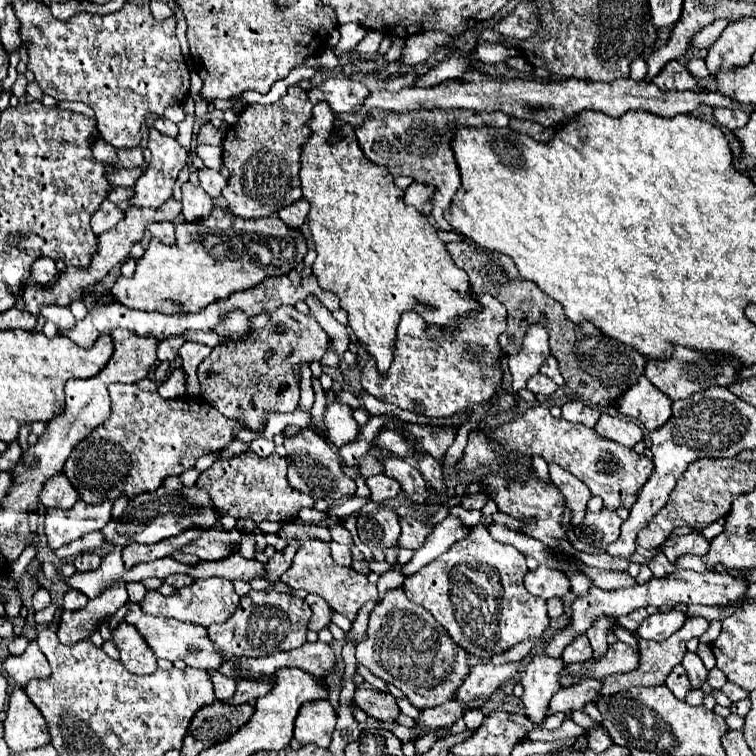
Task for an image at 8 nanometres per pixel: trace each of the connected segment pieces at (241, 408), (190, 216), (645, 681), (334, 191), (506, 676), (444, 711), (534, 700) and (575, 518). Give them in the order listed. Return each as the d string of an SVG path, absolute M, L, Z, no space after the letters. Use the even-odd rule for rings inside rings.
M281 306L271 312L265 328L253 332L241 344L213 348L209 358L199 364L197 378L201 384L201 398L225 416L241 416L245 428L259 430L267 414L277 410L293 412L297 408L299 362L321 360L329 346L331 338L313 314L301 314L295 306Z
M185 182L181 186L181 192L183 192L183 198L181 198L183 212L181 214L185 220L199 220L213 210L213 200L201 186L193 186L191 182Z
M689 616L685 620L685 624L673 632L667 640L661 640L661 642L653 642L653 640L643 640L639 638L639 644L641 644L641 662L639 662L639 668L633 670L633 672L625 672L625 674L617 674L617 676L607 676L605 682L603 682L603 694L617 694L617 692L623 692L623 690L629 690L631 686L657 686L657 684L663 684L665 678L669 676L669 672L673 670L673 666L677 666L683 656L685 656L685 644L687 640L694 637L700 637L707 628L709 628L709 620L701 618L701 616Z
M317 102L313 106L313 112L311 112L311 120L309 120L309 128L313 136L307 138L307 142L301 146L301 172L299 172L299 178L301 178L301 188L303 188L303 198L309 200L311 204L311 212L309 212L309 228L311 228L311 234L313 234L313 240L315 240L315 250L317 250L317 260L313 262L313 274L317 276L317 282L323 290L331 290L339 296L341 300L341 308L347 310L349 314L349 326L353 328L357 340L367 348L369 354L375 356L377 360L377 368L379 372L387 372L389 370L389 364L393 360L393 340L395 340L395 330L397 330L397 322L399 322L399 316L401 312L405 310L415 310L415 312L421 312L421 316L425 316L425 320L429 320L429 324L439 324L439 326L445 326L445 324L451 324L453 320L459 320L461 316L469 314L471 310L479 310L481 306L471 298L471 288L469 288L469 280L465 276L465 272L461 272L451 256L447 254L445 250L445 242L439 240L437 236L437 230L429 224L429 218L423 216L421 212L417 212L415 208L409 208L405 202L403 202L403 190L399 190L395 184L393 184L393 176L389 174L389 170L385 166L377 166L373 162L369 162L369 158L365 158L361 146L359 146L359 140L355 138L355 130L351 124L341 124L341 128L335 126L335 120L337 120L337 114L333 114L333 110L329 108L327 102ZM331 136L337 136L335 142L331 142Z
M479 662L471 666L469 676L465 678L463 686L457 692L457 698L461 702L469 702L469 708L481 708L479 700L485 700L507 680L513 680L521 670L525 662L507 662L501 666L495 666L491 662Z
M449 700L441 706L433 706L433 708L425 708L421 710L421 718L417 720L417 726L421 728L421 734L437 730L441 726L451 726L457 718L461 718L465 712L465 704L457 702L457 700Z
M535 656L521 672L521 684L525 688L521 702L525 704L527 718L535 726L541 726L547 720L549 700L561 688L559 682L561 670L563 670L561 658Z
M549 464L549 474L551 474L551 482L563 494L565 508L571 510L571 524L579 526L587 514L587 502L591 498L589 488L581 480L577 480L573 474L559 468L557 464Z

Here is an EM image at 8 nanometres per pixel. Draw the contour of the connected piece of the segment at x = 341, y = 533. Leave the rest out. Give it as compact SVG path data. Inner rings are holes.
M335 524L335 526L331 526L331 538L335 540L335 542L339 542L339 544L345 544L345 546L353 546L353 538L351 538L351 534L349 534L349 530L345 528L345 526L341 526L341 524Z

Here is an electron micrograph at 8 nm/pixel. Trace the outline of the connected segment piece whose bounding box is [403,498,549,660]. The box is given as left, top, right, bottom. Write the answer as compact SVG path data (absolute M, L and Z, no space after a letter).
M488 498L481 509L481 522L467 538L403 582L403 592L411 602L427 608L463 650L483 660L507 652L521 640L539 638L549 624L547 602L529 594L523 584L525 556L509 544L495 542L487 532L486 523L493 523L491 516L497 511L496 503Z

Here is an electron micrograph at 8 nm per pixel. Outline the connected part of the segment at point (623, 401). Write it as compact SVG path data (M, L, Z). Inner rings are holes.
M645 376L617 398L615 408L633 420L639 420L647 430L657 430L671 416L671 400L663 392L657 392Z

